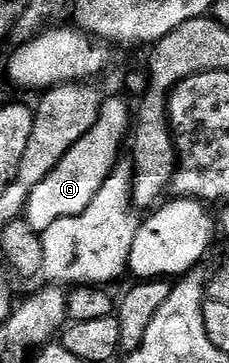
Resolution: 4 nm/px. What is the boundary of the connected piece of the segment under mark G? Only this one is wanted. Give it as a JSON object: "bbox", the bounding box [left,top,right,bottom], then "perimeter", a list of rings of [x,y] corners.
{"bbox":[24,98,131,232],"perimeter":[[[119,98],[104,99],[99,118],[91,128],[64,155],[55,168],[28,196],[24,219],[36,232],[46,232],[55,222],[67,217],[81,216],[95,200],[103,182],[112,175],[119,162],[119,150],[131,128],[131,108]]]}

